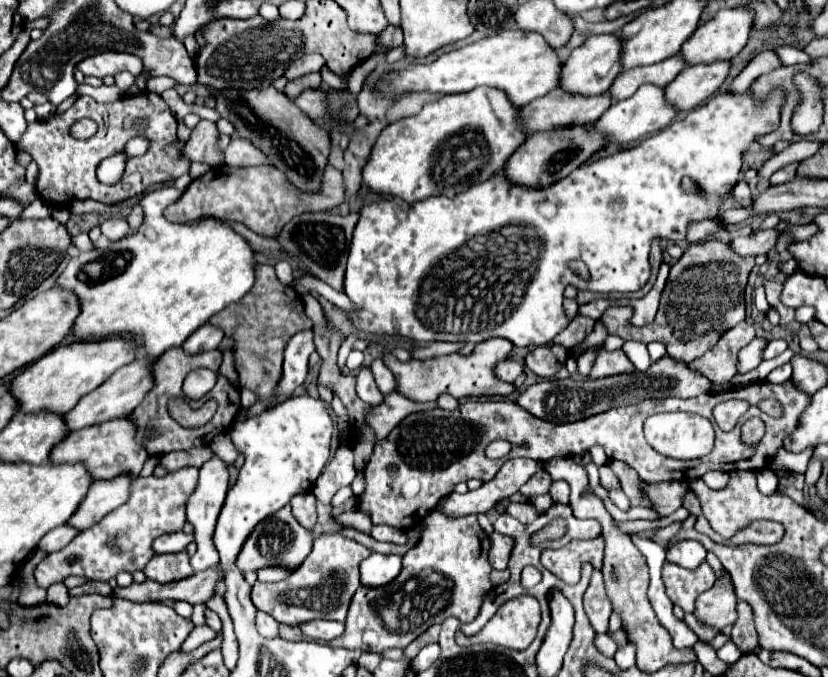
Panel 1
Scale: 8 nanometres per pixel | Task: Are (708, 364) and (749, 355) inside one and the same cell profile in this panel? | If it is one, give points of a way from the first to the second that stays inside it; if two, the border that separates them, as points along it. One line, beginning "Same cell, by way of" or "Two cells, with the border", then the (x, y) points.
Two cells, with the border (737, 373), (737, 355), (739, 351), (759, 335)

